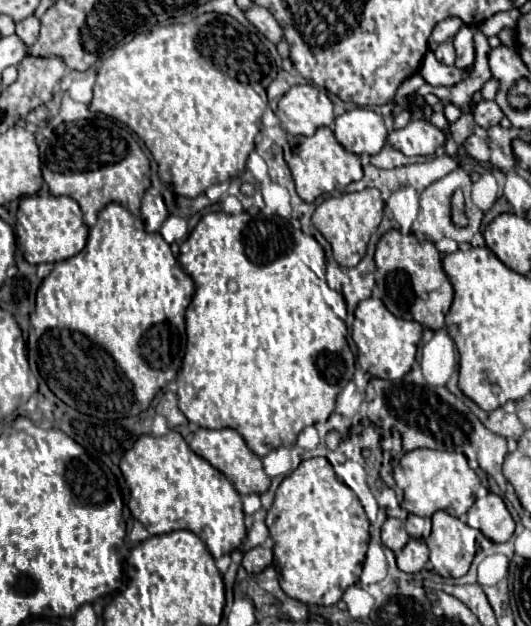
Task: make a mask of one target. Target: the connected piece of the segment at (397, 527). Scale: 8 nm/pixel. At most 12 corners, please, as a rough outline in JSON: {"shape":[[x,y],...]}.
{"shape":[[388,518],[382,524],[382,544],[394,554],[408,542],[404,522]]}

